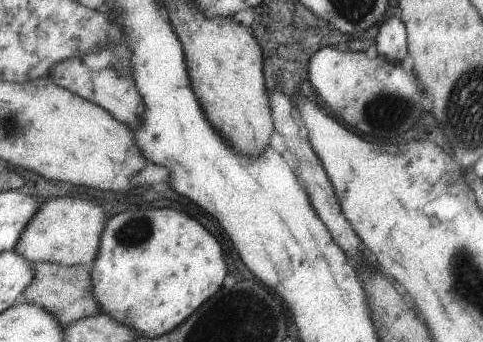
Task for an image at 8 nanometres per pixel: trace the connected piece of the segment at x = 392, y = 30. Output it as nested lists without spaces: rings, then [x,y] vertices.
[[[394,16],[387,19],[377,29],[375,40],[380,55],[398,64],[410,53],[407,25],[401,18]]]

